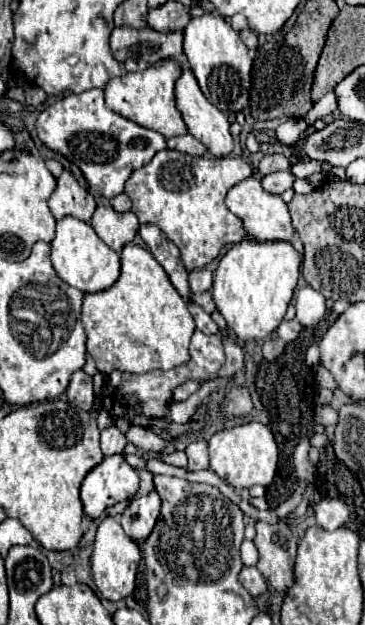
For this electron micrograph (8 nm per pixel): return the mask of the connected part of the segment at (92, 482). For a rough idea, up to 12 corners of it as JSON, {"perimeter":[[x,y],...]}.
{"perimeter":[[105,457],[81,485],[83,513],[101,513],[137,493],[137,469]]}

